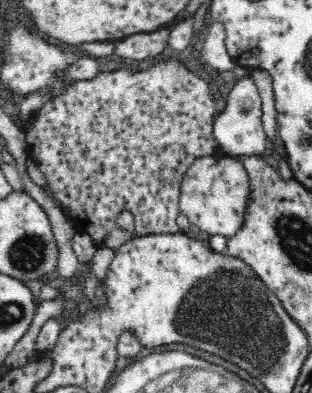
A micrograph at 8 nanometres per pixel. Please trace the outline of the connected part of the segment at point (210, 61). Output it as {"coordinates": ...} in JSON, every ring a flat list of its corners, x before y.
{"coordinates":[[213,20,208,28,209,32,202,48,201,60,209,67,222,70,233,70,238,62,232,57,227,48,227,31,222,20]]}

